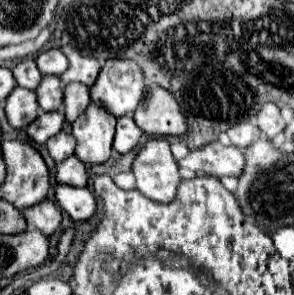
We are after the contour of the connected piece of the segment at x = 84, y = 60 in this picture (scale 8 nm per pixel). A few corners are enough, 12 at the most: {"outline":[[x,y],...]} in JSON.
{"outline":[[64,46],[68,70],[60,76],[64,84],[82,82],[92,86],[100,74],[100,62]]}

